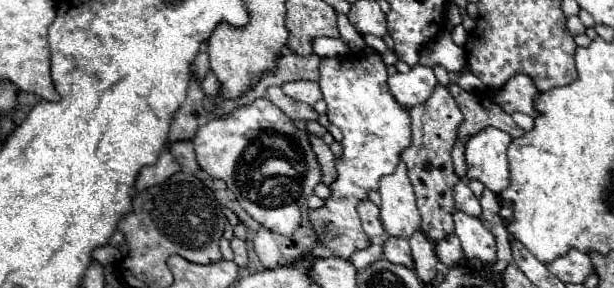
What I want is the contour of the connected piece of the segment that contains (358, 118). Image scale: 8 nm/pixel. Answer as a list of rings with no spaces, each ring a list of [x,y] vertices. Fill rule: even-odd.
[[[379,53],[357,55],[355,59],[323,59],[319,87],[327,103],[327,119],[343,133],[343,157],[337,159],[337,181],[331,183],[331,197],[325,207],[311,209],[309,217],[317,231],[319,245],[327,247],[331,255],[349,259],[353,251],[369,245],[361,229],[357,203],[367,199],[367,191],[379,187],[379,179],[397,169],[399,155],[411,145],[411,115],[391,95],[387,83],[387,65]]]

